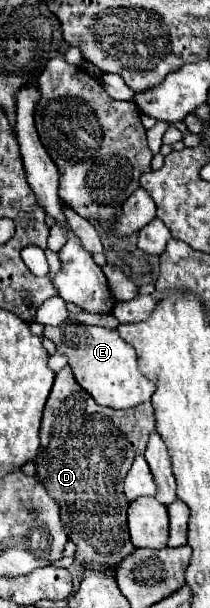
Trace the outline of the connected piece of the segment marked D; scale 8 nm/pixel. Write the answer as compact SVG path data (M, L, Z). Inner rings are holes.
M66 364L58 374L48 396L42 428L40 428L40 454L36 456L36 478L48 490L48 494L60 504L60 514L68 538L76 544L76 560L86 564L102 564L114 568L124 556L134 550L128 528L126 528L126 510L128 502L122 492L122 482L126 472L132 466L134 456L144 454L148 446L150 432L154 430L154 408L150 402L128 410L114 410L94 402L94 398L76 382L70 366Z

